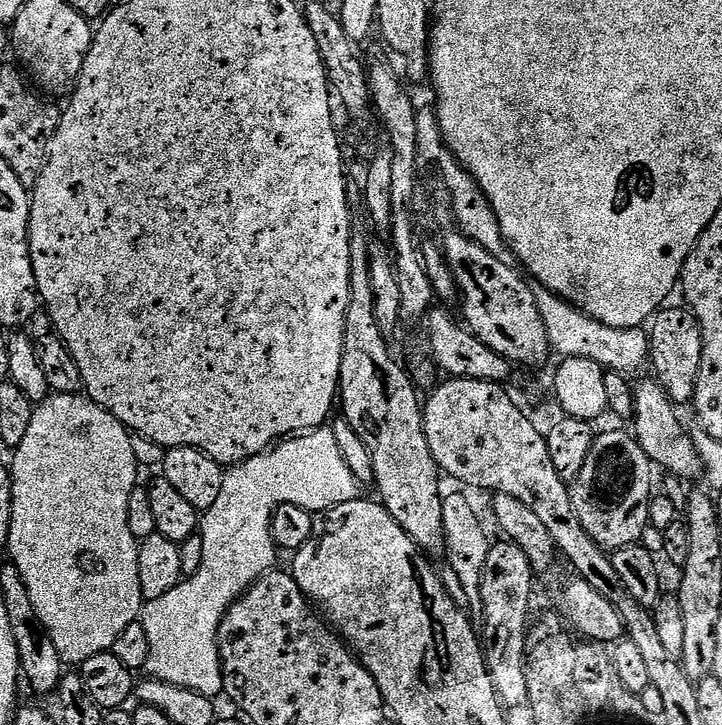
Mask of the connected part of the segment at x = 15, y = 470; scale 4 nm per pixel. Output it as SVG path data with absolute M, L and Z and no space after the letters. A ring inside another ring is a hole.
M58 392L52 394L47 400L37 403L30 418L30 426L21 444L14 449L16 457L10 460L12 485L14 486L14 514L10 518L10 538L6 549L10 554L10 562L22 574L22 582L26 582L26 590L30 594L32 605L42 626L46 626L46 634L54 641L58 654L64 659L65 665L79 666L94 658L94 654L110 652L112 647L124 630L132 623L139 621L142 609L146 603L142 594L142 586L138 582L138 554L140 546L130 534L128 525L128 503L130 494L137 488L136 480L136 448L132 445L133 433L124 427L114 414L110 414L102 406L89 400L87 395L74 392Z

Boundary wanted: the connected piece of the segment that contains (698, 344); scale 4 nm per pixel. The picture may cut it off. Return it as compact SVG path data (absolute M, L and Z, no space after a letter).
M665 307L650 324L650 368L657 372L658 382L673 405L691 405L696 398L696 383L702 366L702 330L687 307Z

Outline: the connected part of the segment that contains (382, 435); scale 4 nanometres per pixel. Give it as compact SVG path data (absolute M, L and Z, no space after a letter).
M360 226L353 227L352 241L350 242L350 306L346 310L346 330L344 331L344 353L342 354L342 370L340 371L340 390L338 393L339 403L344 403L343 419L350 422L350 426L354 426L354 430L358 434L358 438L362 438L362 442L366 442L366 450L370 450L370 458L374 462L374 472L376 474L375 491L380 491L378 495L379 503L384 505L384 509L389 512L393 518L402 526L402 530L406 530L406 534L420 547L420 551L425 554L433 554L432 552L443 553L445 551L445 533L444 533L444 496L440 492L440 480L442 481L442 473L440 468L434 462L434 458L430 454L430 446L426 442L426 434L424 433L424 413L422 411L422 396L418 391L411 375L392 357L392 352L388 349L389 341L384 338L382 330L379 329L378 319L374 312L374 290L371 289L371 266L369 264L370 249L368 250L368 232Z

